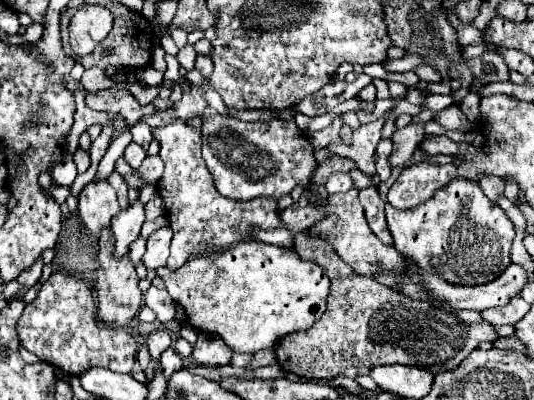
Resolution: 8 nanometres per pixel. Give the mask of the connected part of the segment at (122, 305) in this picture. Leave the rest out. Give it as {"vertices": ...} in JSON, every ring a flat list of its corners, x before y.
{"vertices":[[103,229,99,237,99,271,97,271,97,301,99,301,99,319,111,327,127,327,139,313,143,305,143,293,139,289,139,277,135,273,133,261,127,257,115,257,111,253,115,245,111,245,111,229]]}

